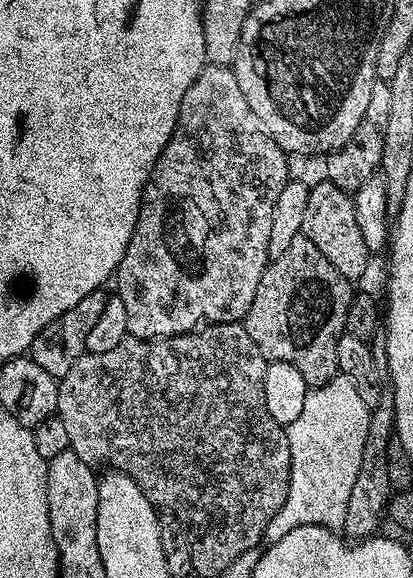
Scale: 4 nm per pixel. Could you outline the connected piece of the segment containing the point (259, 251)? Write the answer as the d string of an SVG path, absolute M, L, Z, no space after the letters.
M206 65L193 80L189 92L181 100L181 108L177 116L177 124L169 144L165 144L165 152L157 160L153 172L143 189L137 224L133 228L133 236L129 240L129 248L125 248L125 256L121 256L121 264L113 275L113 286L117 289L117 297L125 304L127 332L133 338L175 338L178 334L190 334L204 324L212 322L243 322L249 312L249 304L253 304L253 296L257 296L257 284L261 284L261 276L267 270L269 248L269 231L273 229L273 204L277 204L277 196L281 196L281 188L288 182L287 155L276 144L271 135L263 129L263 125L253 116L253 108L249 108L249 100L241 96L241 88L237 84L234 69L229 66Z

